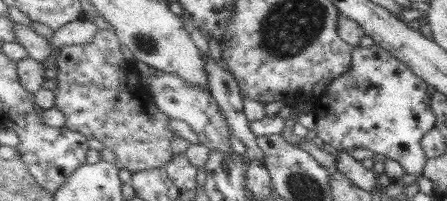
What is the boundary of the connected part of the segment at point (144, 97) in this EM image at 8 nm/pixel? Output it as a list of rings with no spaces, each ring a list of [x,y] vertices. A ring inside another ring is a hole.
[[[115,29],[100,30],[96,42],[93,45],[72,45],[61,48],[56,55],[58,71],[58,88],[53,91],[57,99],[56,106],[67,114],[67,124],[77,132],[85,136],[94,137],[107,148],[111,148],[124,167],[133,173],[166,167],[173,160],[171,142],[177,136],[169,127],[169,116],[155,99],[145,92],[141,84],[139,72],[133,62],[127,61],[121,50],[121,40]]]

